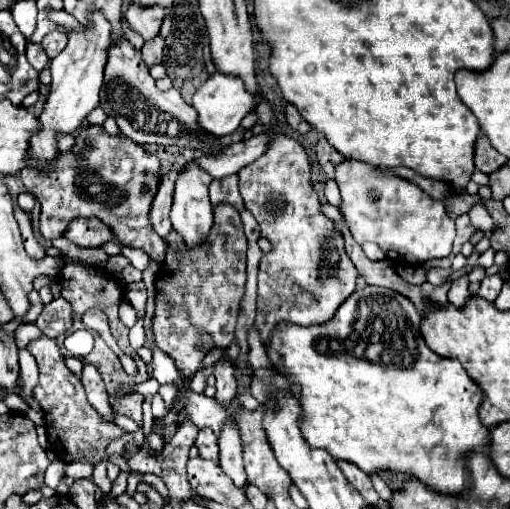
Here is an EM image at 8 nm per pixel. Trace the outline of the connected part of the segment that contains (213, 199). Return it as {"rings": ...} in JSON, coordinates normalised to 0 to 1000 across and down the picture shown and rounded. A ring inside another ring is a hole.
{"rings":[[[447,344],[439,352],[424,352],[412,360],[412,399],[416,407],[427,407],[431,399],[447,399],[455,407],[463,407],[467,415],[478,411],[471,375],[467,375],[467,344]]]}

